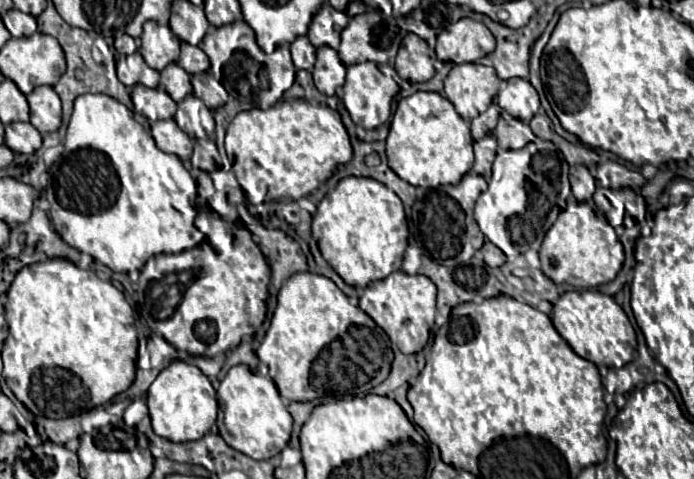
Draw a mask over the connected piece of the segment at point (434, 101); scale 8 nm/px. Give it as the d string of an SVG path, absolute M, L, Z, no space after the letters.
M418 91L398 101L386 139L390 169L414 187L440 187L458 183L474 163L470 125L456 113L454 105L437 92Z

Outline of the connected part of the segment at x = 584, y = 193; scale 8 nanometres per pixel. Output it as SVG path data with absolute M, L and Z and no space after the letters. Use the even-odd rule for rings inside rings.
M574 165L570 169L570 185L578 201L590 201L596 189L596 179L590 175L590 171L584 165Z

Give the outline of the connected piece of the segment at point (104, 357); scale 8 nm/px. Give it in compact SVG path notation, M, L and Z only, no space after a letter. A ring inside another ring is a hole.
M48 259L44 263L34 263L26 265L18 271L16 279L12 281L10 289L6 293L6 322L8 325L8 337L4 341L1 351L3 369L2 375L10 391L16 395L20 403L34 415L44 415L50 419L66 419L74 415L82 415L98 405L108 403L112 397L118 393L126 391L132 381L134 381L134 371L136 371L136 349L138 349L138 333L135 324L134 310L124 299L122 291L118 291L110 281L102 281L94 271L84 271L70 263L68 259Z

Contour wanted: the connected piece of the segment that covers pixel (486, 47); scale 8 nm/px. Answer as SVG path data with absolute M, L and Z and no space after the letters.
M474 19L447 25L436 43L438 59L452 63L474 63L490 51L494 51L494 37L484 23Z

